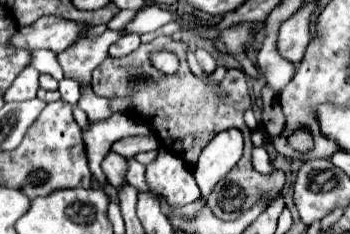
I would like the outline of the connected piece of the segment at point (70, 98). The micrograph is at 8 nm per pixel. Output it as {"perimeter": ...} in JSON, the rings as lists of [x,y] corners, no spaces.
{"perimeter":[[[61,79],[59,81],[59,93],[61,93],[63,101],[75,105],[79,101],[79,83],[73,79]]]}

